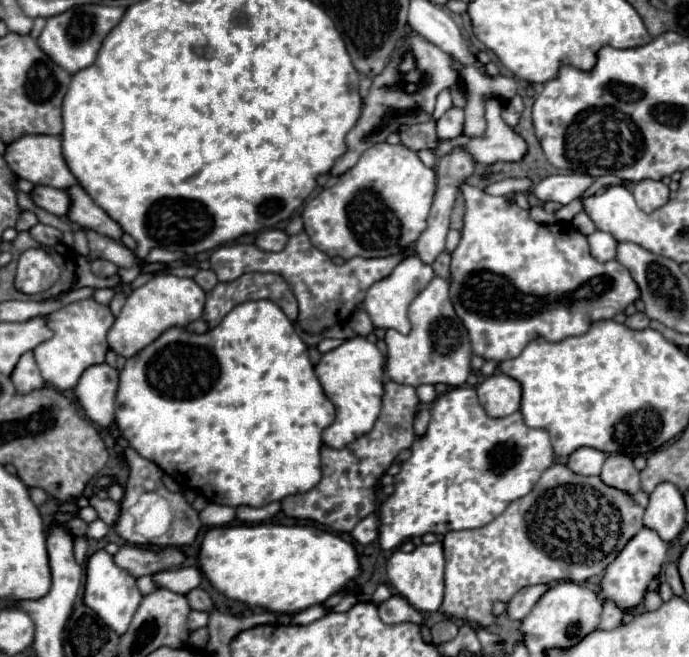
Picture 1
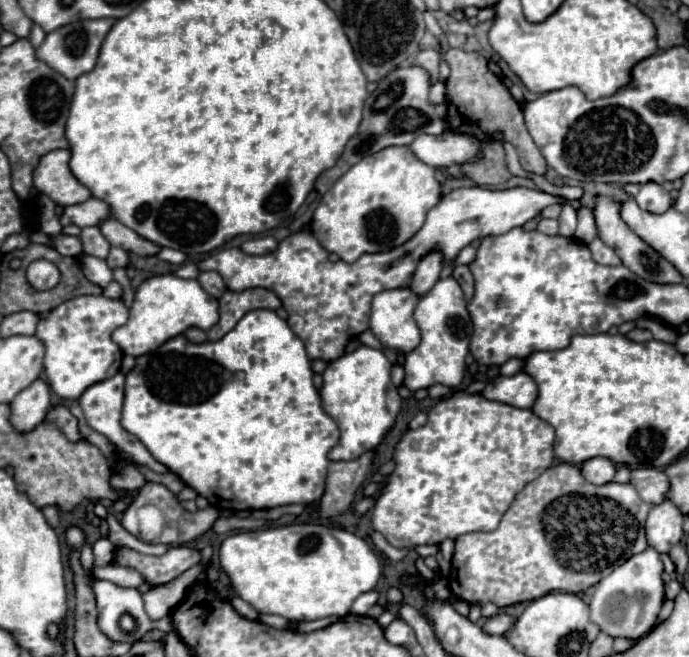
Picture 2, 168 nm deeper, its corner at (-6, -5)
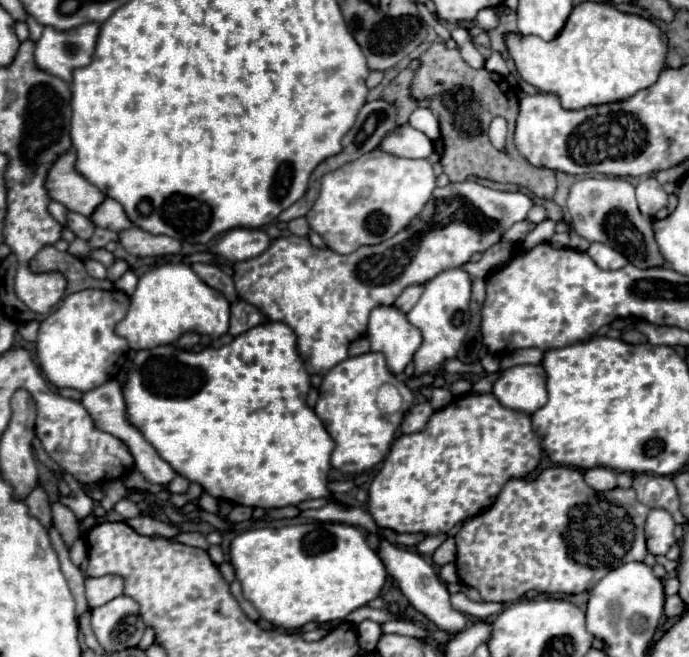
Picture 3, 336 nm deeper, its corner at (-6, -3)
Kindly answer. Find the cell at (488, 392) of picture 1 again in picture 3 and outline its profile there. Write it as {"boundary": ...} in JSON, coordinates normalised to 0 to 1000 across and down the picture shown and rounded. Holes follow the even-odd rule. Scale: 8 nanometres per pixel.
{"boundary":[[[785,554],[736,560],[718,581],[716,603],[727,612],[727,618],[771,633],[794,612],[791,575],[791,560],[785,560]]]}

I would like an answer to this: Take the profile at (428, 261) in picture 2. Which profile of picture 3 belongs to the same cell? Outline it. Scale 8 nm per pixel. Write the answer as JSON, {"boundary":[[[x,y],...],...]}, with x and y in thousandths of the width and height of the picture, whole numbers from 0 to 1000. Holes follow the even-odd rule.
{"boundary":[[[594,435],[594,438],[588,438],[588,444],[573,457],[570,466],[576,466],[582,475],[591,478],[591,475],[605,463],[611,444],[614,444],[614,435]]]}

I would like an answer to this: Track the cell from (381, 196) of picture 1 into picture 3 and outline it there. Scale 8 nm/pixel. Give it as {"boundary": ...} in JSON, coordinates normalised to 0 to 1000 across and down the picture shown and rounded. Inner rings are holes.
{"boundary":[[[553,228],[498,250],[466,271],[466,292],[443,326],[475,377],[509,387],[527,371],[553,371],[585,350],[620,311],[631,286],[631,262],[623,244],[579,240]]]}

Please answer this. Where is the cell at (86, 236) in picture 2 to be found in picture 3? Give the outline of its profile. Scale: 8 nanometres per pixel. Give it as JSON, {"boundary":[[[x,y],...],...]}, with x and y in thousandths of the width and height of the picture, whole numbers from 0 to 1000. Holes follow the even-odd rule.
{"boundary":[[[97,323],[97,347],[103,347],[112,362],[129,365],[135,359],[138,341],[129,332],[123,332],[123,329],[112,326],[112,323]]]}

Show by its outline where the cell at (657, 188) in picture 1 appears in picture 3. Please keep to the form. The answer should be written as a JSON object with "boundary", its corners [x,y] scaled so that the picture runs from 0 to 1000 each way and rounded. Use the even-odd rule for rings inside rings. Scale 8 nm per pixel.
{"boundary":[[[939,271],[930,280],[925,280],[925,307],[933,326],[948,329],[951,323],[968,314],[968,292],[951,271]]]}

